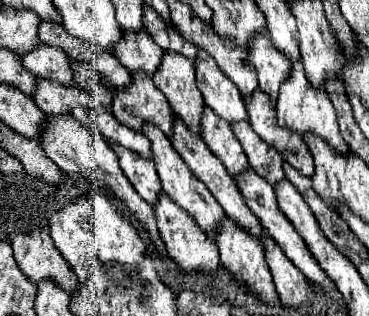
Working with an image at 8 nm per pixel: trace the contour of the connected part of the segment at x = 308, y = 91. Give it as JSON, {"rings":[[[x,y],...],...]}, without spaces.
{"rings":[[[301,61],[293,63],[293,71],[285,79],[285,83],[281,83],[279,99],[277,99],[277,117],[279,117],[279,125],[289,127],[289,129],[297,131],[299,135],[313,131],[313,133],[321,135],[323,139],[327,139],[329,145],[335,147],[339,153],[347,153],[349,151],[347,143],[339,135],[337,119],[335,119],[335,107],[329,101],[329,95],[325,93],[325,89],[323,91],[315,91],[315,87],[311,87],[311,83],[307,81],[307,77],[303,73]]]}

